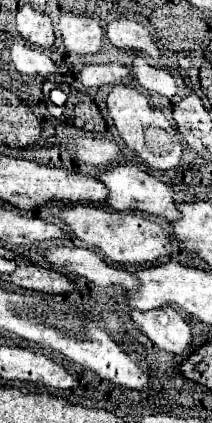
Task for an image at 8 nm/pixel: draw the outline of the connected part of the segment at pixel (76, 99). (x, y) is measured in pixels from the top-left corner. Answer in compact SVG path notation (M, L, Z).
M60 86L60 88L68 94L68 102L66 106L54 106L48 98L48 112L54 118L86 132L106 132L106 120L102 118L98 106L92 102L90 96L76 92L68 86Z

